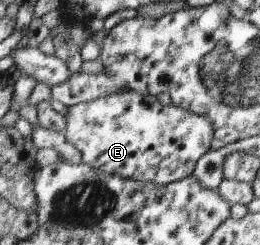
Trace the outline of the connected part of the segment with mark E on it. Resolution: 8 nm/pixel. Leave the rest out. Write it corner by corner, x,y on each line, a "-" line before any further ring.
116,92
90,102
69,106
63,113
66,118
64,138
78,150
81,163
110,175
140,182
165,185
191,174
196,160
210,148
213,132
210,122
172,103
162,105
153,96
137,92

